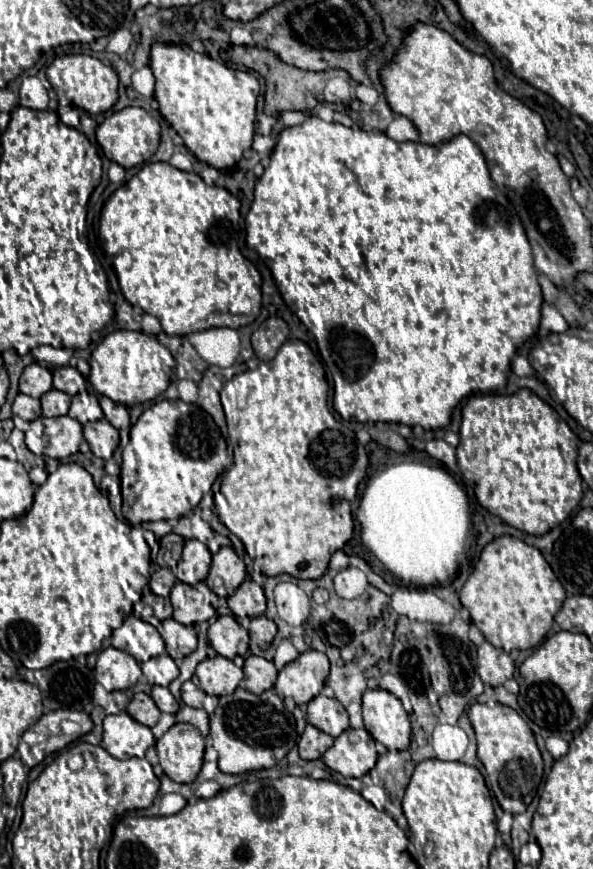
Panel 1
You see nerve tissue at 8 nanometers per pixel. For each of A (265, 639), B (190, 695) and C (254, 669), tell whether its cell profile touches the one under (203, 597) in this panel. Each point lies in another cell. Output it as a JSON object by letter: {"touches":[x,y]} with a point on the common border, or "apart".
{"A":"apart","B":"apart","C":"apart"}

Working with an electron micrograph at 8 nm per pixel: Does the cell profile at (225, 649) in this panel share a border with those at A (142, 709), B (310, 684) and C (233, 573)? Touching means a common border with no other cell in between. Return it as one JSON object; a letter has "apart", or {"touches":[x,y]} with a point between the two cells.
{"A":"apart","B":"apart","C":"apart"}

